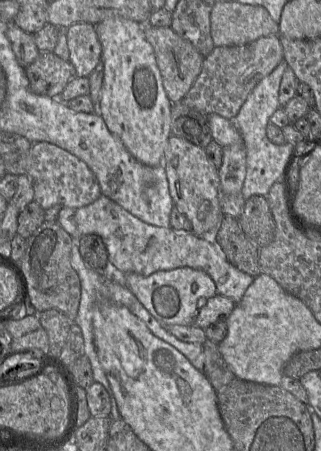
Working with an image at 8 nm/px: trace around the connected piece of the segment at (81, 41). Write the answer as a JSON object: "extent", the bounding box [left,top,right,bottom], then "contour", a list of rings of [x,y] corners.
{"extent":[65,22,102,77],"contour":[[[77,22],[65,30],[69,49],[69,62],[74,66],[76,76],[89,77],[101,60],[102,46],[96,33],[95,25]]]}

